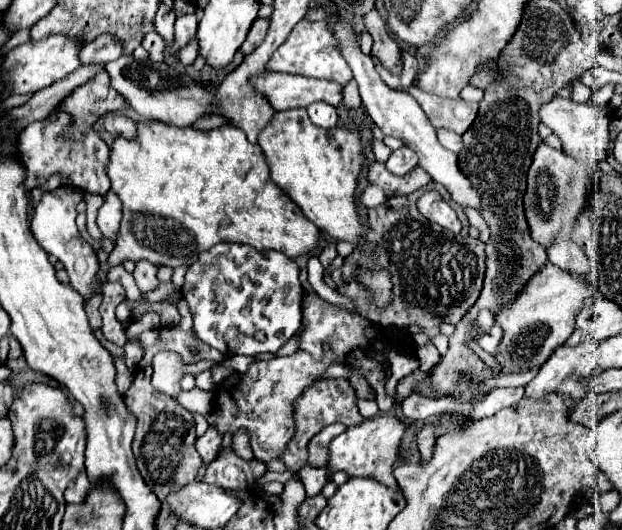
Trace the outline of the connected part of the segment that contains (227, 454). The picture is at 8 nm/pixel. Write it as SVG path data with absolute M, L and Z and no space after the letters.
M224 435L221 443L223 451L217 457L217 461L207 465L205 481L211 485L219 485L223 489L235 489L235 491L247 491L251 489L269 469L259 459L243 459L233 449L232 435Z

